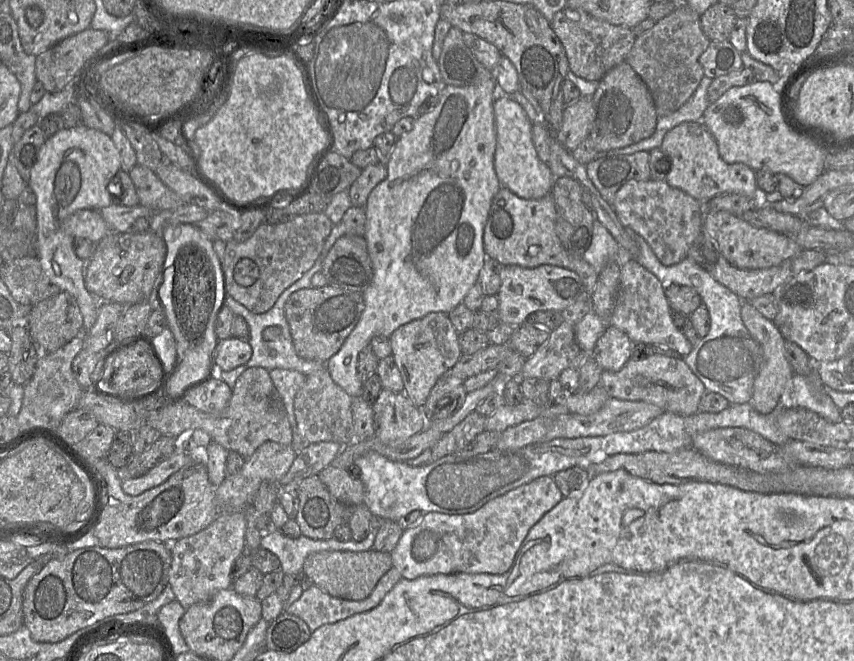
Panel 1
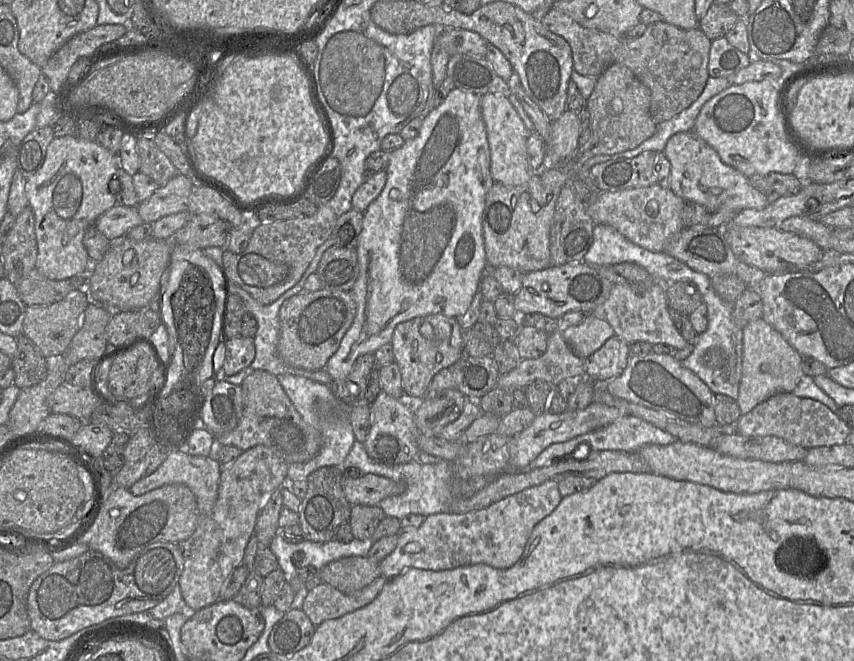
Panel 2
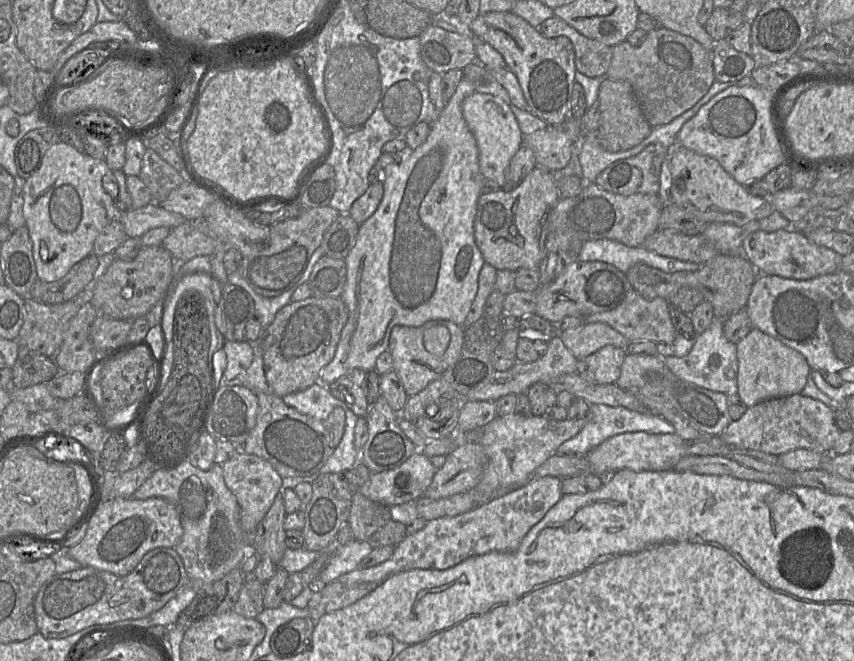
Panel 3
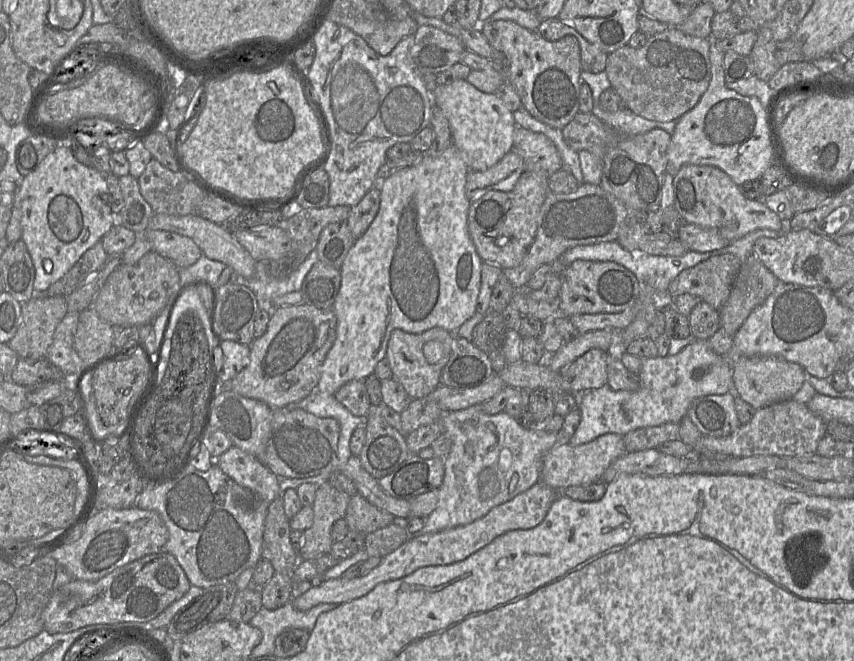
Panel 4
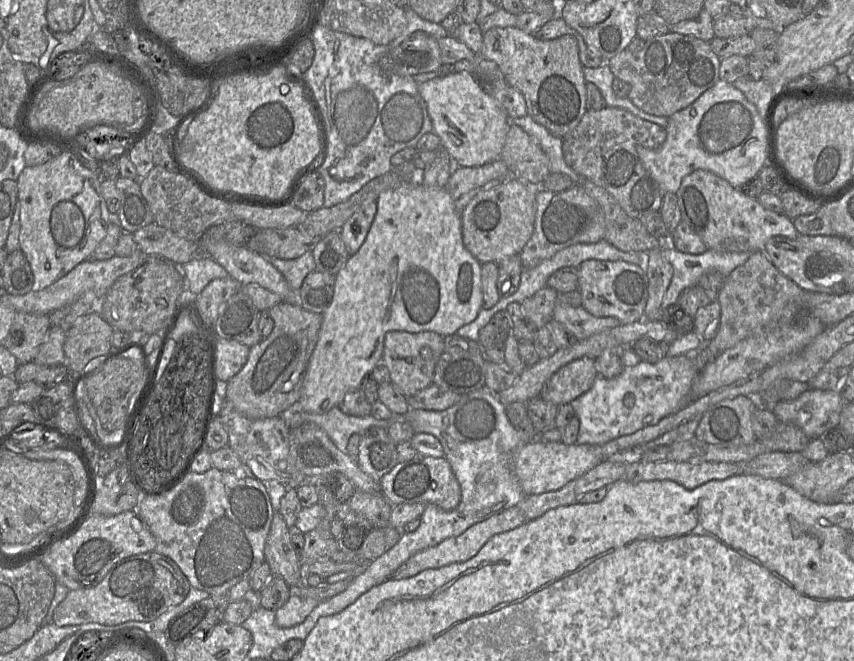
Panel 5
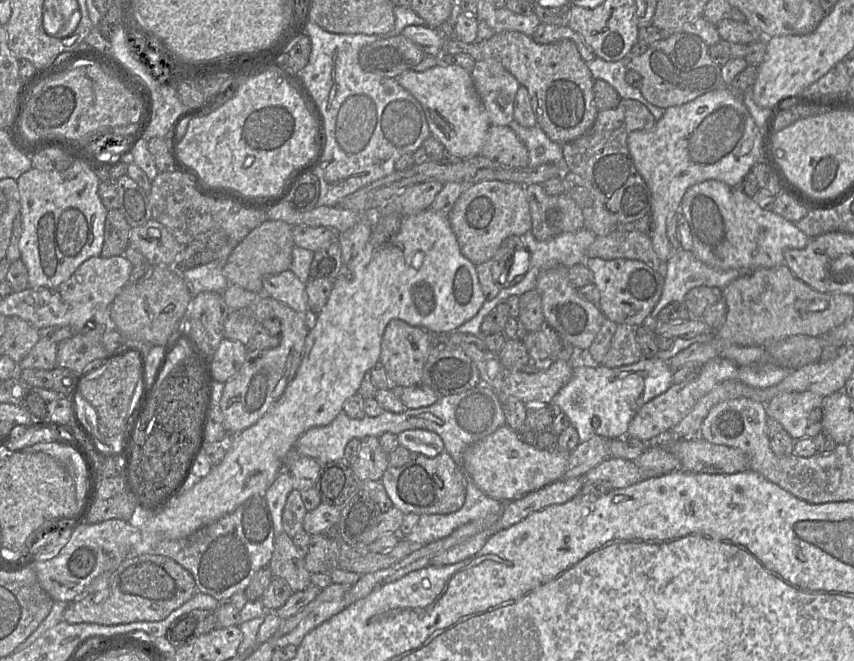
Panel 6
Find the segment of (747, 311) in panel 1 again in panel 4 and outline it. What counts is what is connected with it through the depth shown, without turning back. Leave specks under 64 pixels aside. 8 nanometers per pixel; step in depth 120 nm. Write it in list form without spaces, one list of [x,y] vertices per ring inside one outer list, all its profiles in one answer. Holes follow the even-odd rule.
[[[754,356],[734,362],[733,393],[758,410],[773,403],[792,399],[807,379],[797,363],[774,356]]]

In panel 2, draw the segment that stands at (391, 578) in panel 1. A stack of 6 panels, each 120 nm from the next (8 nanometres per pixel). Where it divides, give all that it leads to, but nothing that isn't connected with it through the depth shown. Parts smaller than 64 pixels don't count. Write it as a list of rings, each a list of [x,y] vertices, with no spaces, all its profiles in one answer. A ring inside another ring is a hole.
[[[380,576],[354,594],[344,594],[326,583],[321,583],[308,592],[302,610],[317,627],[324,621],[340,618],[369,605],[388,580]]]

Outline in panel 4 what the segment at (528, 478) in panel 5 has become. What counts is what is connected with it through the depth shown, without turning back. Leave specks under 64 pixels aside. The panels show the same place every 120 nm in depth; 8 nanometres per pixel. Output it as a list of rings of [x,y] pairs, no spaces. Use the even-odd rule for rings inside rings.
[[[607,433],[582,444],[571,446],[561,441],[546,453],[543,459],[540,480],[556,491],[563,491],[570,486],[584,486],[601,481],[604,472],[613,461],[626,452],[623,436]]]

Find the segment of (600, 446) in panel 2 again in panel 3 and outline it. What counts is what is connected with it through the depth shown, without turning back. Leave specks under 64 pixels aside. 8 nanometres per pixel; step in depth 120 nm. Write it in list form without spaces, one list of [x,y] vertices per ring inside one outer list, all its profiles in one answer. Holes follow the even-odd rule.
[[[591,404],[585,417],[585,425],[573,438],[562,443],[556,450],[558,455],[586,455],[610,437],[632,432],[649,434],[674,434],[674,426],[653,413],[639,413],[622,406],[612,407],[605,404]]]

